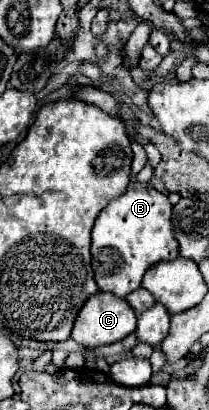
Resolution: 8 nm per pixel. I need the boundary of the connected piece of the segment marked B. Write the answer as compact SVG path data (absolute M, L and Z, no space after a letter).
M129 182L127 190L117 200L111 200L103 208L103 212L91 232L93 272L95 272L97 286L103 292L123 298L141 286L141 280L143 280L143 274L147 272L147 268L151 268L157 262L173 260L179 256L179 244L177 244L177 240L173 236L173 228L171 228L171 208L173 206L169 204L169 200L163 192L155 190L151 184L137 184L137 182Z

